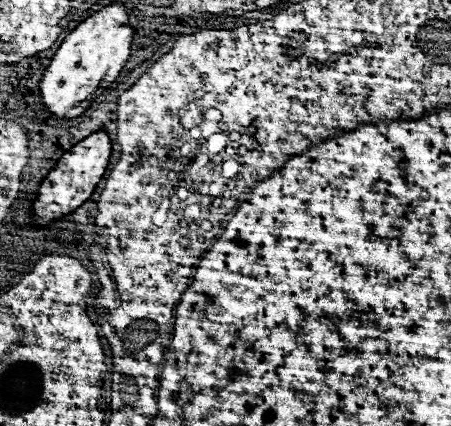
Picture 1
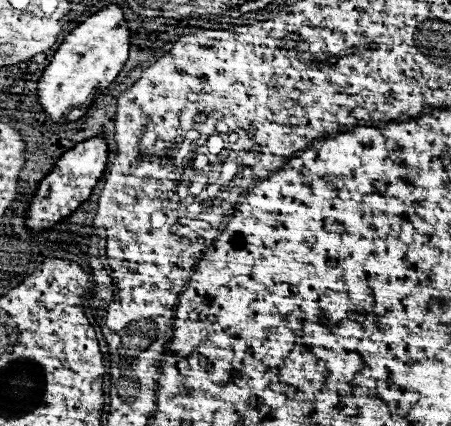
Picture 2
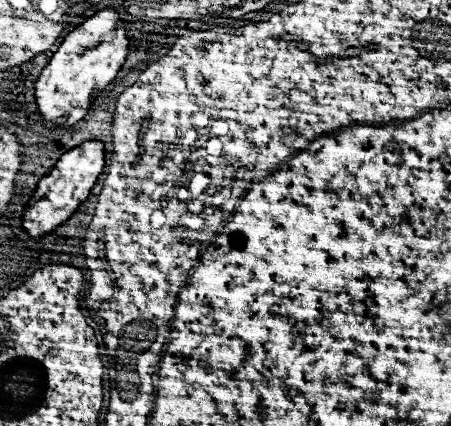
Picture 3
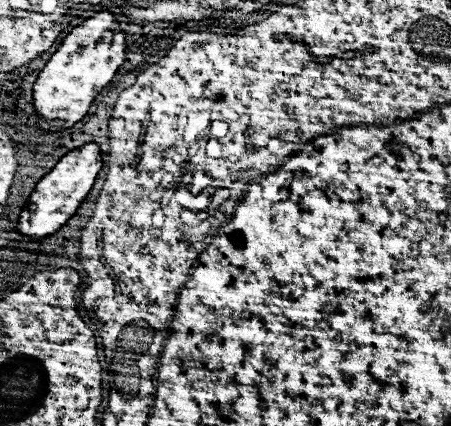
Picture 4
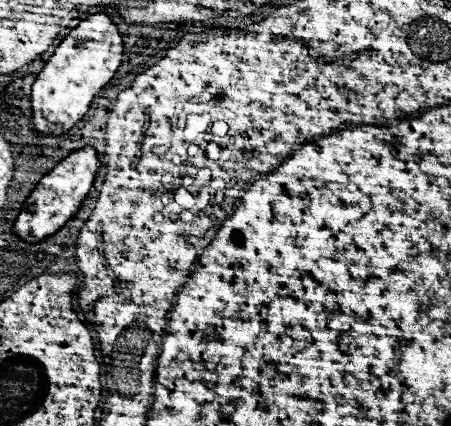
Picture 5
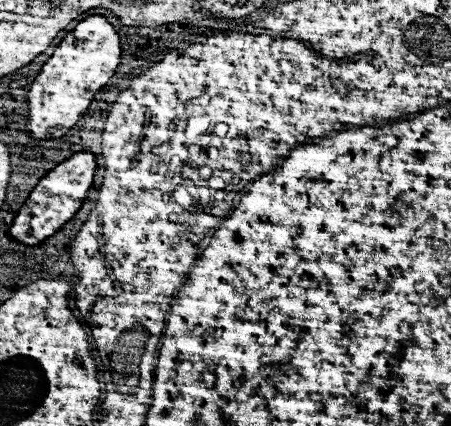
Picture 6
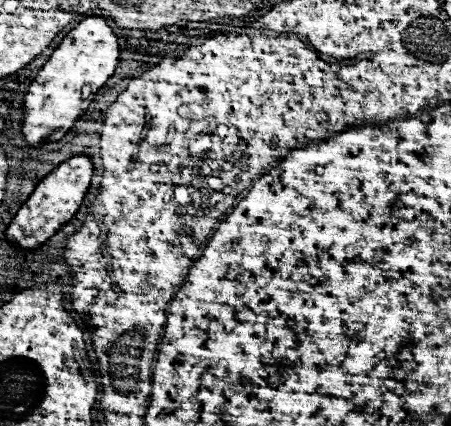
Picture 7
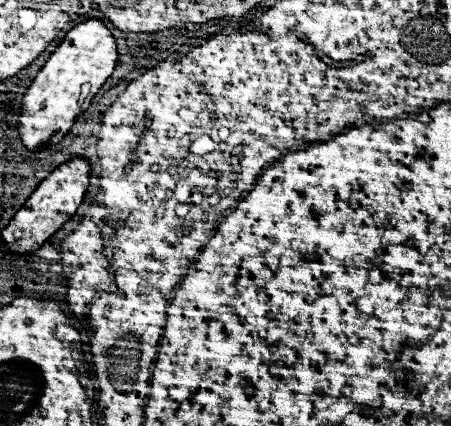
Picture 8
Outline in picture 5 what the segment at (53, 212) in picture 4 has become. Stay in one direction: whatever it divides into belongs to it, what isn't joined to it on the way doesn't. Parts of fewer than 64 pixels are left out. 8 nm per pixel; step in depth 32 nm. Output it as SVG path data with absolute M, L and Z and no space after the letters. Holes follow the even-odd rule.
M90 146L88 148L82 148L82 150L76 150L70 156L66 156L32 190L32 194L24 202L20 214L18 214L16 222L14 222L12 232L20 240L24 240L28 244L38 244L40 240L56 234L78 212L82 200L86 198L88 190L92 188L92 182L94 182L94 176L98 172L98 168L100 168L98 154Z

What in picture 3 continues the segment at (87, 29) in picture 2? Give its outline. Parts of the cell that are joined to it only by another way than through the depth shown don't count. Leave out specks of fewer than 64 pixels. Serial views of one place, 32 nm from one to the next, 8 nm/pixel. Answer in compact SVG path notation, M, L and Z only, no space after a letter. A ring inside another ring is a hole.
M108 8L96 12L92 18L76 26L54 52L50 62L44 66L36 80L36 106L46 120L48 128L72 126L82 120L92 100L116 78L118 70L126 62L128 38L126 30L120 28L118 12ZM62 120L62 122L54 122Z

